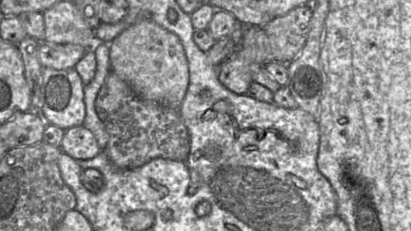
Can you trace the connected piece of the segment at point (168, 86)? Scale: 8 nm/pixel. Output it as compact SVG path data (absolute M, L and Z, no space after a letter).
M149 18L138 19L109 43L110 69L142 99L178 109L189 85L189 67L179 37Z

